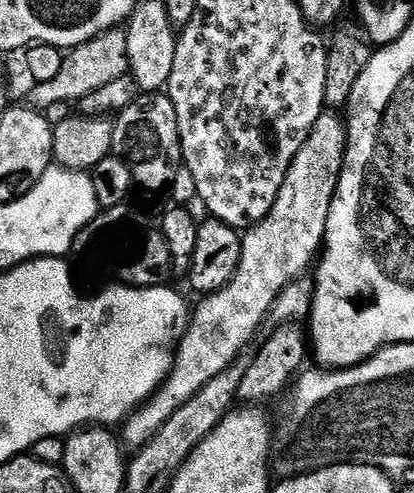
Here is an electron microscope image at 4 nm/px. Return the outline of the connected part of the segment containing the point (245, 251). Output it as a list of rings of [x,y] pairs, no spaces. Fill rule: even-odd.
[[[326,110],[320,115],[318,122],[314,122],[314,130],[310,130],[302,150],[298,150],[268,215],[263,220],[255,221],[243,233],[240,241],[240,261],[232,280],[229,280],[228,284],[217,289],[216,292],[209,292],[203,298],[197,299],[200,301],[197,302],[196,308],[194,304],[191,309],[184,335],[179,337],[168,377],[164,379],[163,384],[156,389],[156,393],[149,400],[145,400],[135,412],[129,415],[127,420],[123,421],[124,436],[122,435],[122,440],[129,449],[132,447],[132,450],[139,450],[149,444],[154,438],[154,434],[158,430],[162,430],[165,422],[180,407],[186,402],[190,402],[190,398],[194,398],[194,394],[198,394],[198,390],[202,390],[208,382],[218,378],[218,374],[222,374],[222,370],[226,370],[233,364],[239,357],[236,355],[247,346],[248,339],[255,334],[256,327],[263,322],[264,315],[267,314],[272,303],[275,300],[277,303],[281,299],[282,293],[288,285],[299,277],[296,275],[300,270],[307,266],[311,258],[313,261],[314,255],[322,244],[324,226],[328,221],[332,199],[344,169],[344,156],[348,152],[348,129],[345,121],[341,117],[339,120],[336,116],[339,115],[335,111]]]

